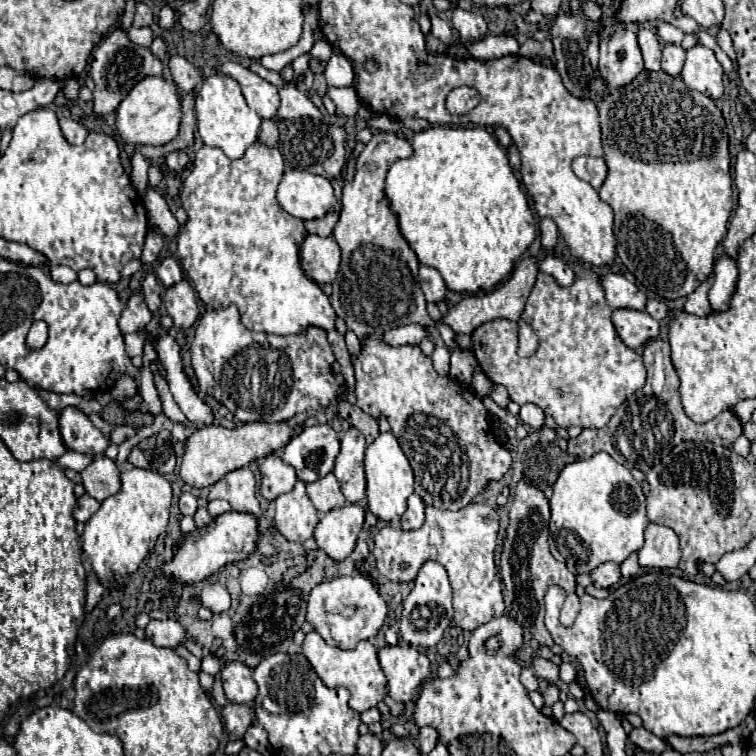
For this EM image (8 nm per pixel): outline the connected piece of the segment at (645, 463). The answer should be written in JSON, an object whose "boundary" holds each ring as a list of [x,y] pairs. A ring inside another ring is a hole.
{"boundary":[[[654,338],[644,346],[644,366],[648,370],[648,380],[646,384],[634,394],[630,396],[612,416],[612,420],[600,428],[600,430],[582,430],[582,434],[578,438],[570,438],[568,440],[568,454],[576,456],[580,460],[594,456],[596,452],[604,450],[608,452],[618,464],[626,466],[626,468],[638,468],[642,472],[650,470],[654,464],[658,464],[662,460],[662,456],[666,456],[676,444],[684,442],[684,440],[710,440],[714,444],[722,444],[722,446],[732,446],[736,442],[736,438],[742,434],[742,424],[736,418],[734,412],[726,410],[722,414],[716,416],[716,420],[710,420],[706,424],[696,424],[692,422],[680,404],[680,394],[678,394],[678,374],[674,372],[674,366],[670,362],[670,346],[668,342]],[[656,356],[662,356],[662,364],[664,364],[664,374],[666,374],[666,384],[664,390],[656,396],[652,390],[652,372],[654,372],[654,362]]]}

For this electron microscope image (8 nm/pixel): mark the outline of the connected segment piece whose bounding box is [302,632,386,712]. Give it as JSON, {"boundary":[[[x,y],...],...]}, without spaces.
{"boundary":[[[310,632],[310,634],[306,634],[306,638],[302,642],[302,654],[306,656],[306,660],[312,664],[314,672],[320,676],[320,680],[328,688],[336,688],[336,686],[348,688],[352,710],[364,712],[364,710],[376,706],[384,698],[384,694],[386,694],[386,676],[384,676],[384,672],[378,664],[376,648],[368,640],[362,640],[354,650],[340,650],[340,648],[328,646],[318,636],[318,632]]]}

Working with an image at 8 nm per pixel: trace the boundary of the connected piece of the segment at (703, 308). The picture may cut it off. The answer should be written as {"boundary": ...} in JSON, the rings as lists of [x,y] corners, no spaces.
{"boundary":[[[710,276],[710,280],[706,280],[706,284],[702,284],[702,288],[698,288],[698,290],[694,290],[688,298],[686,298],[686,304],[684,304],[684,312],[686,314],[692,314],[692,316],[710,316],[714,310],[710,308],[710,302],[708,302],[708,298],[706,298],[706,292],[708,292],[708,288],[712,286],[712,282],[714,282],[714,278]]]}

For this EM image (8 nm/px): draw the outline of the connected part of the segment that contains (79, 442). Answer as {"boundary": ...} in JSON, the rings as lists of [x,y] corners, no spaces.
{"boundary":[[[68,406],[60,412],[60,434],[68,450],[74,452],[98,456],[108,448],[108,438],[102,434],[102,430],[98,430],[90,418],[74,406]]]}

